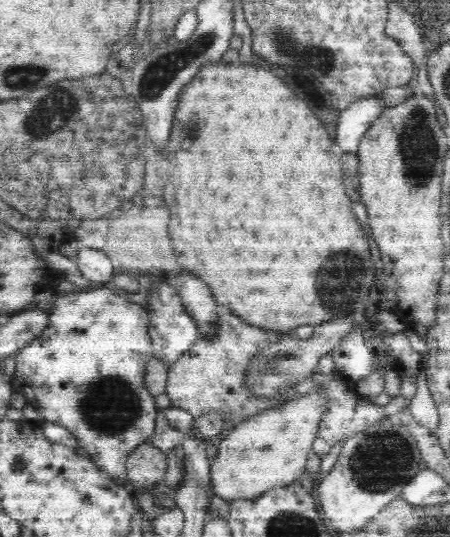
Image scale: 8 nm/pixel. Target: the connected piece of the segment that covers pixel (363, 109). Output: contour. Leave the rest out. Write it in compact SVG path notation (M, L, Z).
M374 93L374 95L358 99L338 113L336 143L342 154L357 153L360 140L368 128L384 110L388 109L377 95L378 93Z

